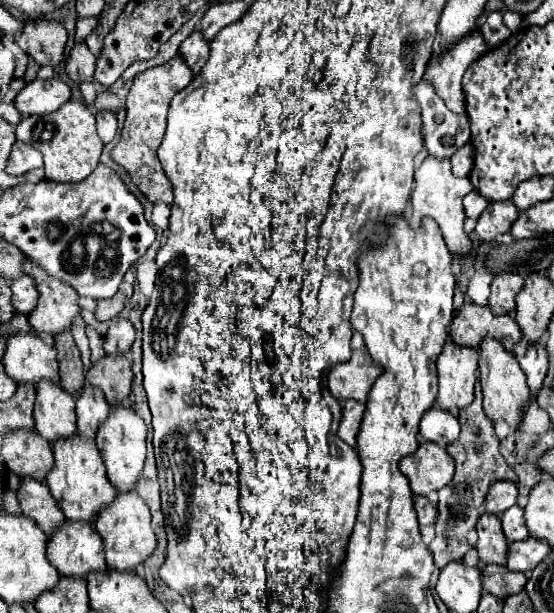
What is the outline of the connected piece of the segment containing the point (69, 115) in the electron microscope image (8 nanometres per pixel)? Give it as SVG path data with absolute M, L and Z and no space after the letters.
M68 100L60 110L52 114L22 118L22 122L16 126L16 138L42 152L46 180L80 182L94 172L104 148L94 122L94 114L84 102Z

